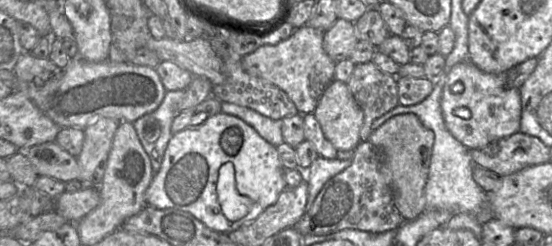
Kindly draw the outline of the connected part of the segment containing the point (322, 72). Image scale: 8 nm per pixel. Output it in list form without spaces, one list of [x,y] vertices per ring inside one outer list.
[[[308,25],[296,28],[289,38],[275,45],[264,45],[245,55],[241,59],[243,69],[252,76],[265,80],[283,90],[295,104],[298,114],[313,113],[325,88],[334,80],[334,62],[323,48],[323,35],[320,31]]]

